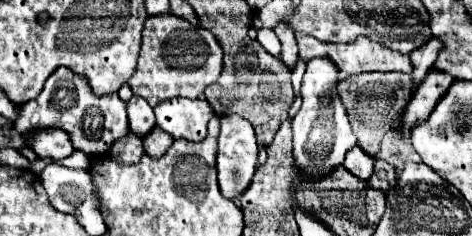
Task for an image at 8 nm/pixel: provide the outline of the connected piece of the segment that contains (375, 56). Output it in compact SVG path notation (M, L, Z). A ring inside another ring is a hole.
M296 33L296 41L298 41L298 49L300 49L300 57L304 61L312 59L312 57L318 57L318 55L326 55L330 57L338 67L340 67L340 75L338 79L346 79L354 73L364 73L364 71L400 71L400 73L410 73L412 71L412 65L410 65L410 59L402 53L396 53L396 51L390 51L366 37L358 37L354 43L346 43L346 45L336 45L336 43L322 43L310 35L304 35L304 33Z

